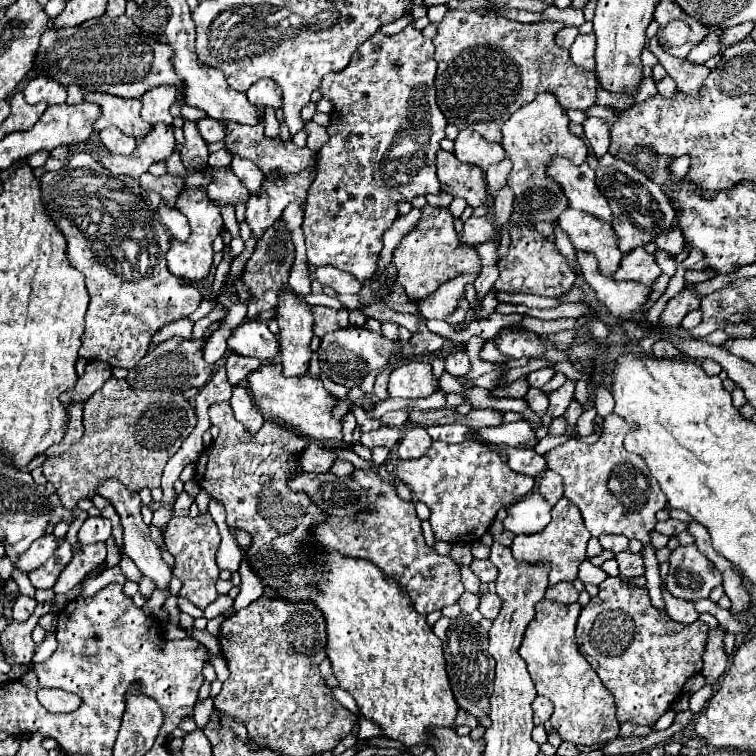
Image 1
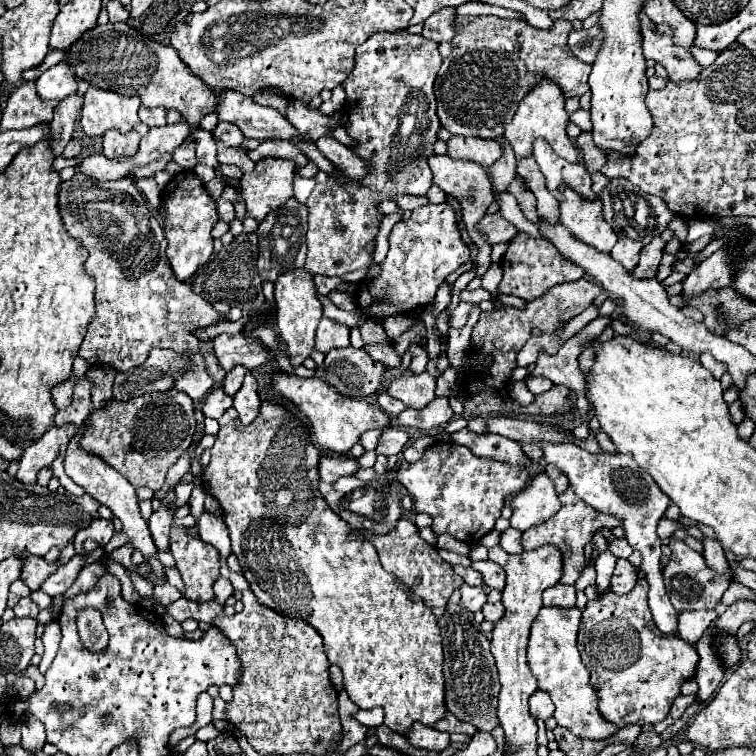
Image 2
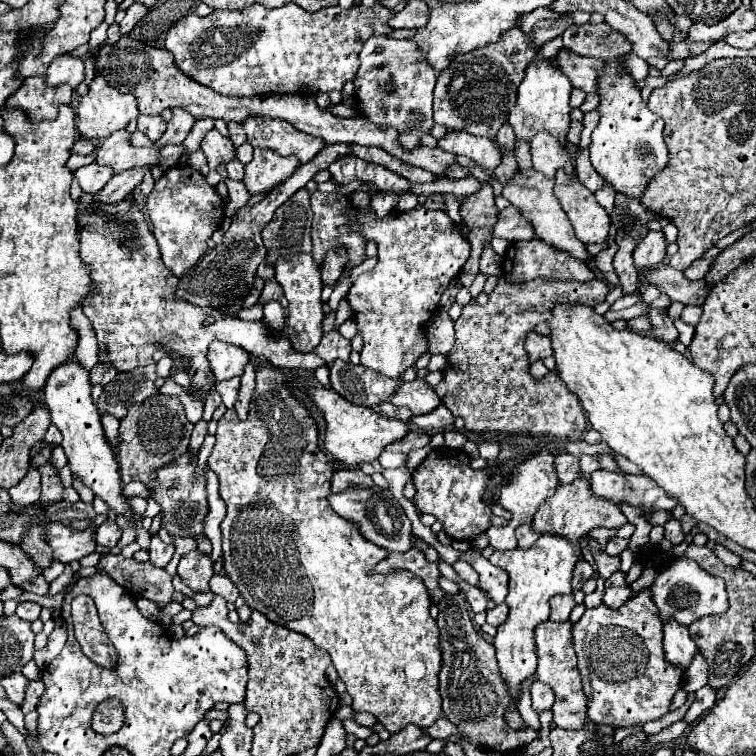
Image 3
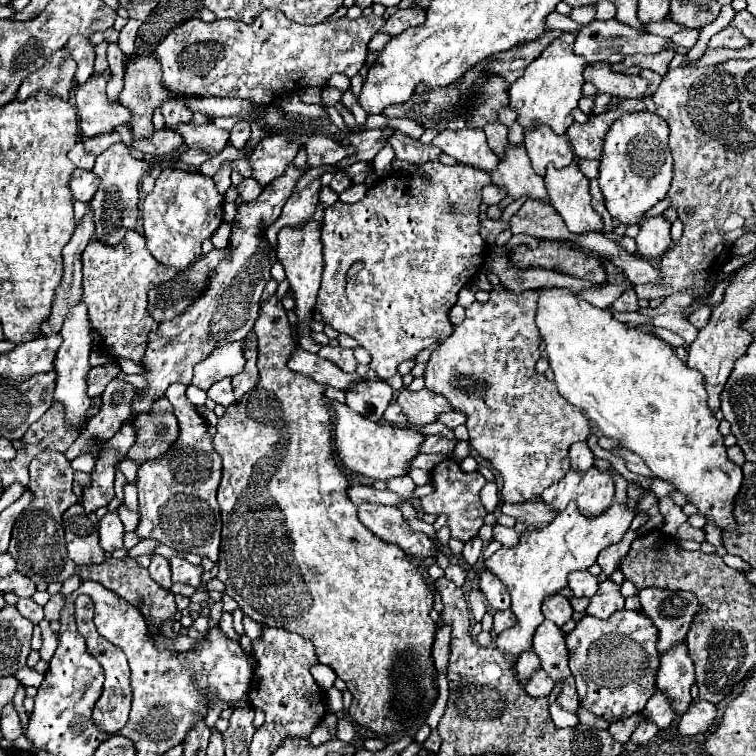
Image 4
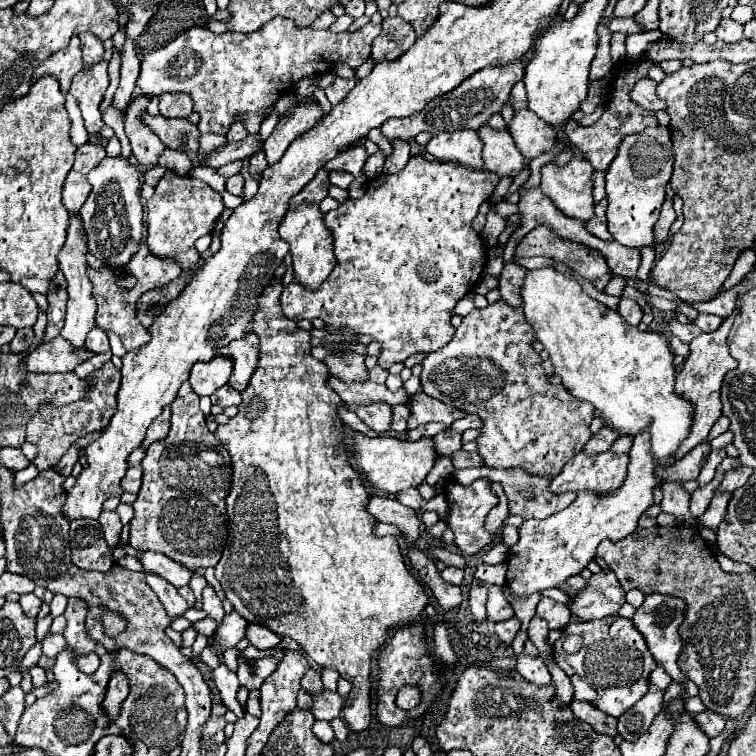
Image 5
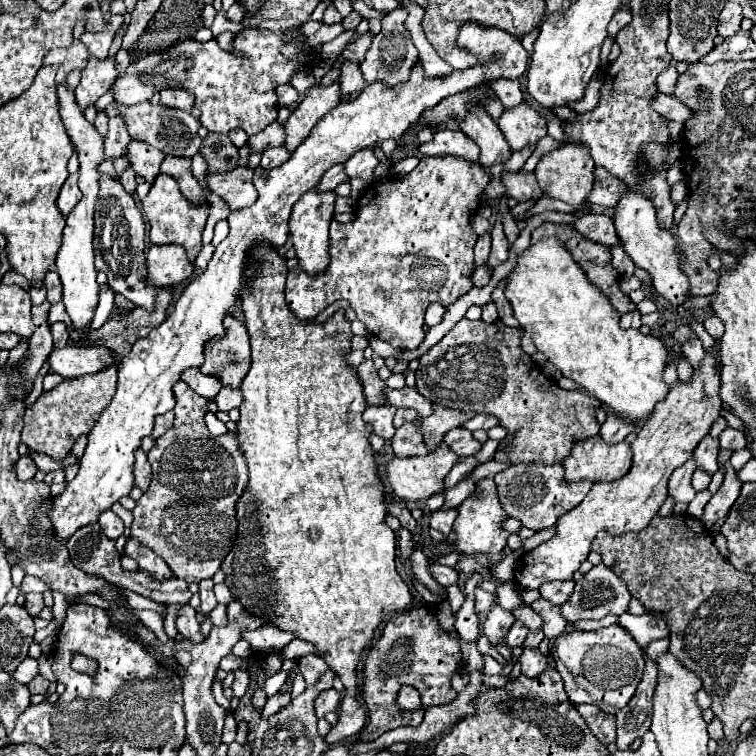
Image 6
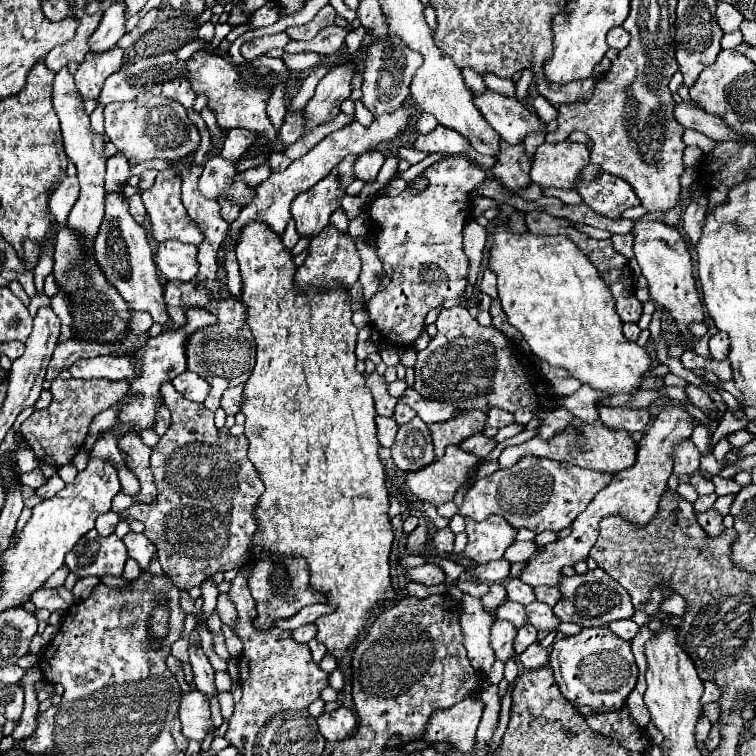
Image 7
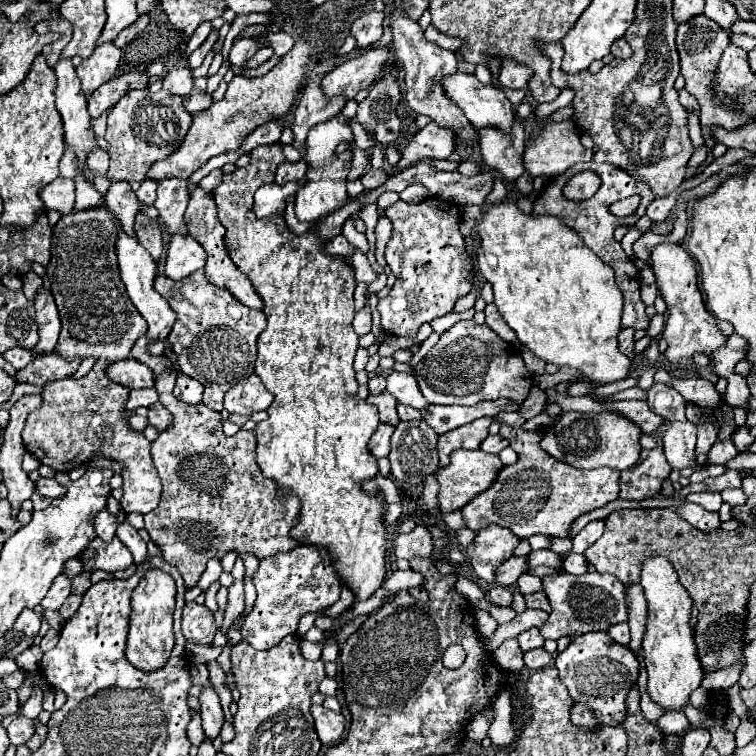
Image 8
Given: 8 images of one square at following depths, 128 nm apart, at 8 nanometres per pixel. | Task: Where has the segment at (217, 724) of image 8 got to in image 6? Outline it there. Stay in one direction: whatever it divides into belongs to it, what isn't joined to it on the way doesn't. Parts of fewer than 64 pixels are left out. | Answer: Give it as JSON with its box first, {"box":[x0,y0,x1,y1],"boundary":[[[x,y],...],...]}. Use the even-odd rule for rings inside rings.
{"box":[176,604,204,644],"boundary":[[[186,604],[182,610],[180,610],[180,616],[178,616],[178,620],[176,620],[176,628],[180,630],[180,634],[186,638],[186,640],[190,640],[190,642],[194,642],[194,644],[198,644],[198,642],[204,642],[204,634],[200,632],[200,622],[196,620],[196,610],[190,606],[190,604]]]}

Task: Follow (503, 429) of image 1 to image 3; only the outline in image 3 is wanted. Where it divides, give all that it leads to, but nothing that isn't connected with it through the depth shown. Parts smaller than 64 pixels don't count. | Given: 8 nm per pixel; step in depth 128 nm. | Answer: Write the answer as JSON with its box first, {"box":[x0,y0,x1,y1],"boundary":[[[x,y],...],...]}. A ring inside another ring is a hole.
{"box":[580,470,698,670],"boundary":[[[598,470],[594,474],[580,474],[580,478],[588,478],[592,482],[594,494],[614,504],[628,502],[630,506],[642,508],[642,512],[652,508],[674,508],[678,504],[676,498],[664,494],[664,490],[658,484],[654,484],[648,476],[614,474]],[[678,622],[664,624],[664,654],[666,662],[670,662],[672,666],[680,666],[682,670],[688,670],[694,656],[698,654],[698,648],[690,638],[686,626],[680,626]]]}

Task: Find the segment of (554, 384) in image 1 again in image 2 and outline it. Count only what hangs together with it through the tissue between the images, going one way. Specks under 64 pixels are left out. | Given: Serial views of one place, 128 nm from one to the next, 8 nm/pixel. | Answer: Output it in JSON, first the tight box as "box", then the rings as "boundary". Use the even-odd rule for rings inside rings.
{"box":[510,381,535,406],"boundary":[[[515,381],[510,384],[510,397],[518,404],[526,406],[534,401],[535,395],[529,391],[525,381]]]}

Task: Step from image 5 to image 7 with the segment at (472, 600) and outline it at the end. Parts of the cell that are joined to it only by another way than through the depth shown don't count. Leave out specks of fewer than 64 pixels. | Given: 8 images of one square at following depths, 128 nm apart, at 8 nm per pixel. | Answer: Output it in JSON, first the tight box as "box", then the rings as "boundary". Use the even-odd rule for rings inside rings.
{"box":[482,584,506,610],"boundary":[[[492,584],[488,594],[482,598],[482,604],[486,610],[496,610],[506,600],[506,588],[502,584]]]}

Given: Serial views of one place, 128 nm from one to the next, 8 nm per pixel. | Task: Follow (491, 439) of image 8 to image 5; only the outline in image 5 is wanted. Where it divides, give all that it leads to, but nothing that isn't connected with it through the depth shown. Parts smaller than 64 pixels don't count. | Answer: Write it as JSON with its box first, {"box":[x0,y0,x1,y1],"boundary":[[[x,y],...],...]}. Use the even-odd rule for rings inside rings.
{"box":[434,430,462,456],"boundary":[[[444,430],[434,436],[434,442],[436,442],[436,452],[440,456],[450,456],[462,448],[462,434],[454,430]]]}

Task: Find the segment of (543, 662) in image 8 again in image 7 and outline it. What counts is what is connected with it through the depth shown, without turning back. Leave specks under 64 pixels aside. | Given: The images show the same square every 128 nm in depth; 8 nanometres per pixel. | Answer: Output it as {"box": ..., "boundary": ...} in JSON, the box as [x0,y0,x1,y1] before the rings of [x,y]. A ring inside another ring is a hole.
{"box":[520,644,548,670],"boundary":[[[530,644],[522,654],[520,654],[520,662],[524,664],[524,668],[534,670],[534,668],[542,668],[548,662],[548,650],[542,648],[540,644]]]}

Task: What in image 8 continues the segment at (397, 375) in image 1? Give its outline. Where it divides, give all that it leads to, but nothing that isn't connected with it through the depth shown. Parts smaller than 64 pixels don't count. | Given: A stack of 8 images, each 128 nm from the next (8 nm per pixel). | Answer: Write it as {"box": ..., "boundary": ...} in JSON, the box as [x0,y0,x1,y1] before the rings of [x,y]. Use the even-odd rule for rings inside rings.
{"box":[438,418,492,466],"boundary":[[[478,418],[472,424],[460,426],[456,430],[450,430],[446,434],[440,434],[438,440],[438,454],[440,454],[440,466],[450,464],[450,454],[458,448],[464,450],[478,450],[484,438],[488,436],[488,428],[492,424],[492,418]]]}

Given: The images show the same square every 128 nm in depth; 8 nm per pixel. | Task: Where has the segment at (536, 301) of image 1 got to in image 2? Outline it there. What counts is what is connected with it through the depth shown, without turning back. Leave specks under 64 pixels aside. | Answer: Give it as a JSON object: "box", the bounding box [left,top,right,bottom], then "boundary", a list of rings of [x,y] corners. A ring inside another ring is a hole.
{"box":[460,287,491,304],"boundary":[[[480,287],[474,291],[468,291],[467,289],[464,289],[460,293],[461,302],[471,302],[479,304],[484,300],[490,300],[490,299],[491,299],[491,293],[488,292],[483,287]]]}

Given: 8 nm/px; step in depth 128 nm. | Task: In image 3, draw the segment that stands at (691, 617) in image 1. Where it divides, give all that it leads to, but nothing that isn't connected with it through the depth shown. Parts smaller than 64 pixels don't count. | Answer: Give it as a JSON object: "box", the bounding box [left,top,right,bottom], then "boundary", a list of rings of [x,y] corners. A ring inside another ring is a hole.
{"box":[682,654,708,692],"boundary":[[[698,654],[698,656],[694,658],[694,662],[690,664],[688,672],[684,674],[684,684],[682,684],[682,688],[684,688],[686,692],[696,692],[696,690],[700,690],[706,682],[708,682],[708,666],[706,666],[706,660],[702,658],[702,654]]]}

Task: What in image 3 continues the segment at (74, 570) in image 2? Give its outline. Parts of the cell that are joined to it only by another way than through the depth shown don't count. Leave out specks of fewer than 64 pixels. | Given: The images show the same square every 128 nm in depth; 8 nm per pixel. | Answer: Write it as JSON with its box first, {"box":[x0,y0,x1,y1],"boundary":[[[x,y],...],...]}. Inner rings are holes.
{"box":[18,574,48,594],"boundary":[[[40,574],[38,578],[32,578],[30,582],[22,582],[22,584],[18,584],[18,588],[22,588],[22,590],[26,590],[26,592],[34,592],[34,594],[48,594],[48,582],[44,580],[44,576]]]}

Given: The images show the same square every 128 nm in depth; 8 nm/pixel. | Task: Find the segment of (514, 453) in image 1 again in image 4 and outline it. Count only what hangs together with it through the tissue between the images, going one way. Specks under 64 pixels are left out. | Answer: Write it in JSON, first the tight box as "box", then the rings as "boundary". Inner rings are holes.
{"box":[418,422,454,438],"boundary":[[[442,422],[426,424],[426,426],[418,428],[418,432],[420,432],[420,434],[424,434],[424,436],[428,436],[428,434],[436,434],[436,436],[444,436],[444,438],[454,438],[454,432],[452,432],[452,428],[444,426]]]}

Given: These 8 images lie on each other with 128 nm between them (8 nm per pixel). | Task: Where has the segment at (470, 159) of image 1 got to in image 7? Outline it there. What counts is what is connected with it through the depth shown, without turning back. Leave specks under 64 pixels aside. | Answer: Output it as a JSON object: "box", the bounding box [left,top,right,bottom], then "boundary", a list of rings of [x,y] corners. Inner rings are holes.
{"box":[414,124,470,156],"boundary":[[[438,124],[430,134],[418,136],[418,140],[414,142],[414,148],[424,152],[444,152],[444,154],[456,156],[456,154],[464,154],[470,146],[466,138],[462,138],[462,134]]]}

